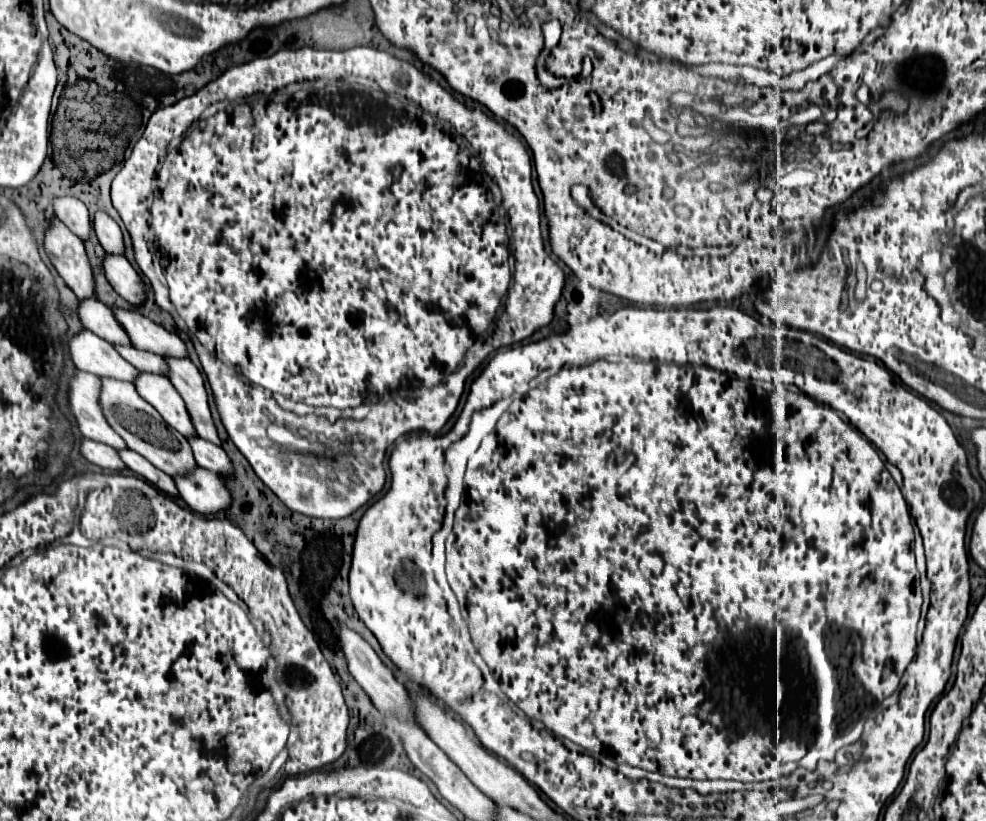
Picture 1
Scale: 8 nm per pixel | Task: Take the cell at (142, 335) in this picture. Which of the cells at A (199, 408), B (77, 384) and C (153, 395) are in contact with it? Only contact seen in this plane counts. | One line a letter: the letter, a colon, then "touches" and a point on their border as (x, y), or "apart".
A: touches (175, 356)
B: apart
C: apart

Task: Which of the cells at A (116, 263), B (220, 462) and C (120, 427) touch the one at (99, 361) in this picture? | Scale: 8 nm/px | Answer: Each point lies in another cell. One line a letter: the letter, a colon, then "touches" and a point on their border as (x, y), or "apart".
A: apart
B: apart
C: touches (117, 378)

